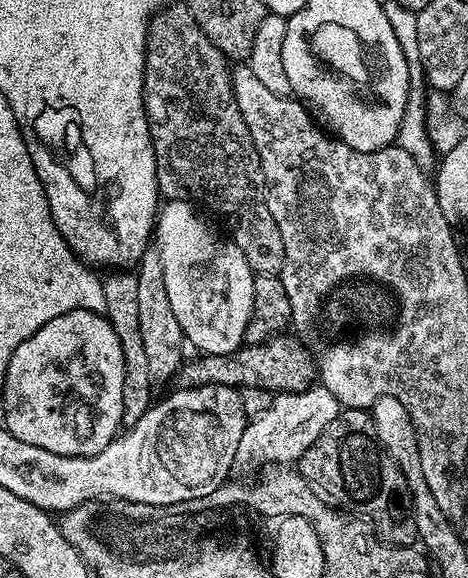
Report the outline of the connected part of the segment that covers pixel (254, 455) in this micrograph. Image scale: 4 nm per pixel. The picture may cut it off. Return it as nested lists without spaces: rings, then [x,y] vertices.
[[[322,383],[312,384],[311,388],[296,393],[274,394],[269,411],[248,420],[247,428],[241,435],[241,443],[237,447],[235,465],[287,467],[298,462],[299,457],[305,455],[309,447],[313,447],[317,435],[321,435],[321,431],[325,431],[325,427],[329,427],[329,423],[337,419],[340,411],[339,401]]]

